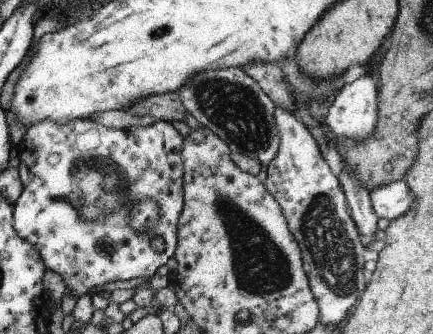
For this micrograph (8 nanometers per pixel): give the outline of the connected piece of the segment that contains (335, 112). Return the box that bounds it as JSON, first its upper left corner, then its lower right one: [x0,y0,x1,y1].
[324,73,377,139]

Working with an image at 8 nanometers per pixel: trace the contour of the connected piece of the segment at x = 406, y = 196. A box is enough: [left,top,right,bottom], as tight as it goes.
[368,182,411,220]

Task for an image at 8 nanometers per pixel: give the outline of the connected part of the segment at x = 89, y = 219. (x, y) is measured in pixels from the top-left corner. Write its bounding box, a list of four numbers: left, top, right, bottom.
[12,120,183,301]

